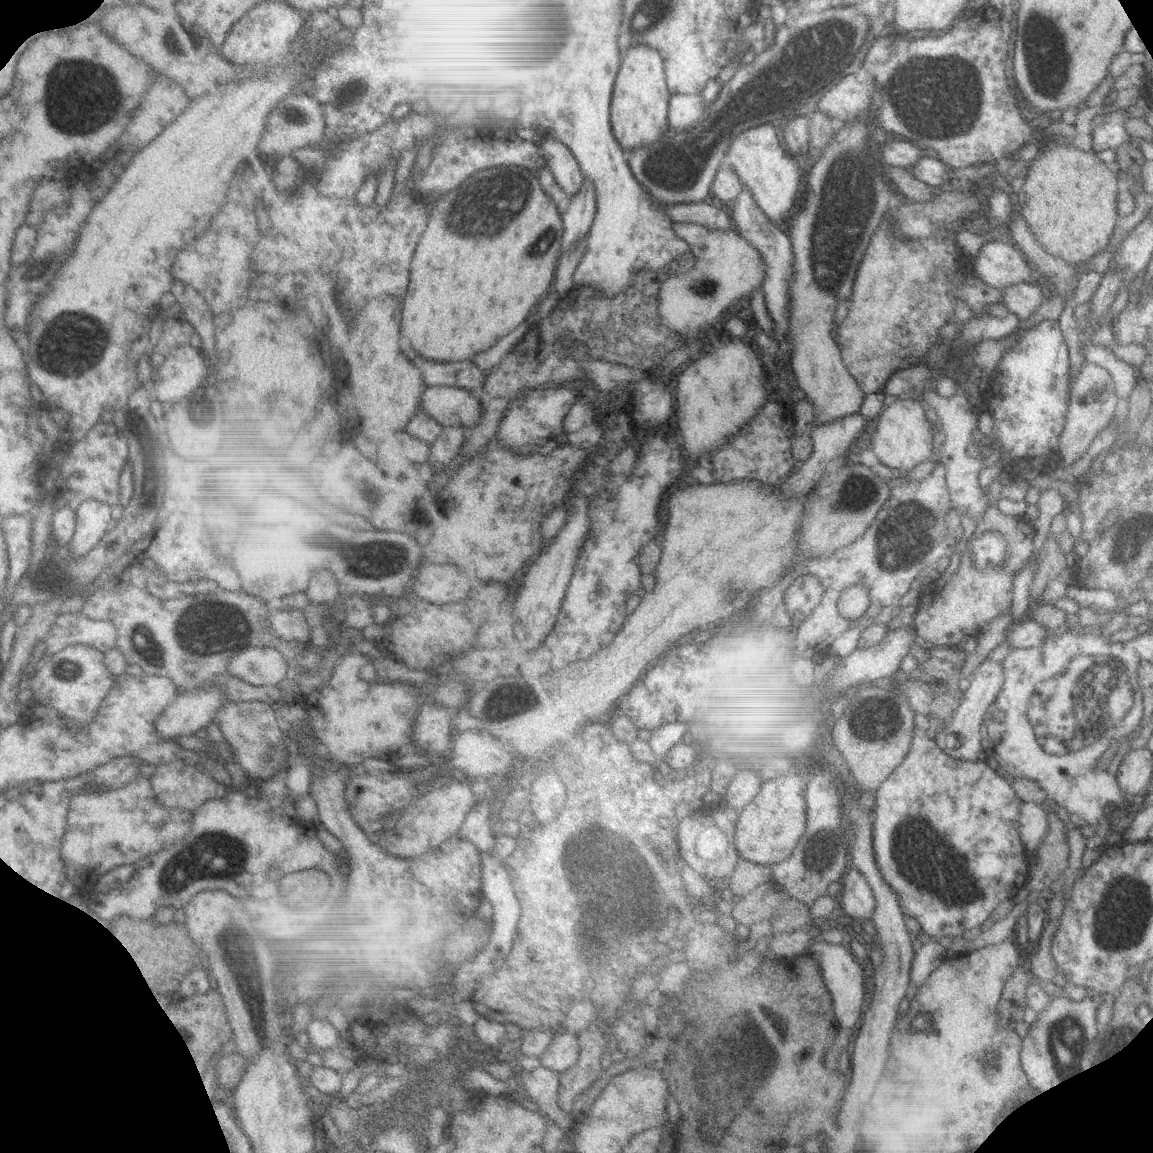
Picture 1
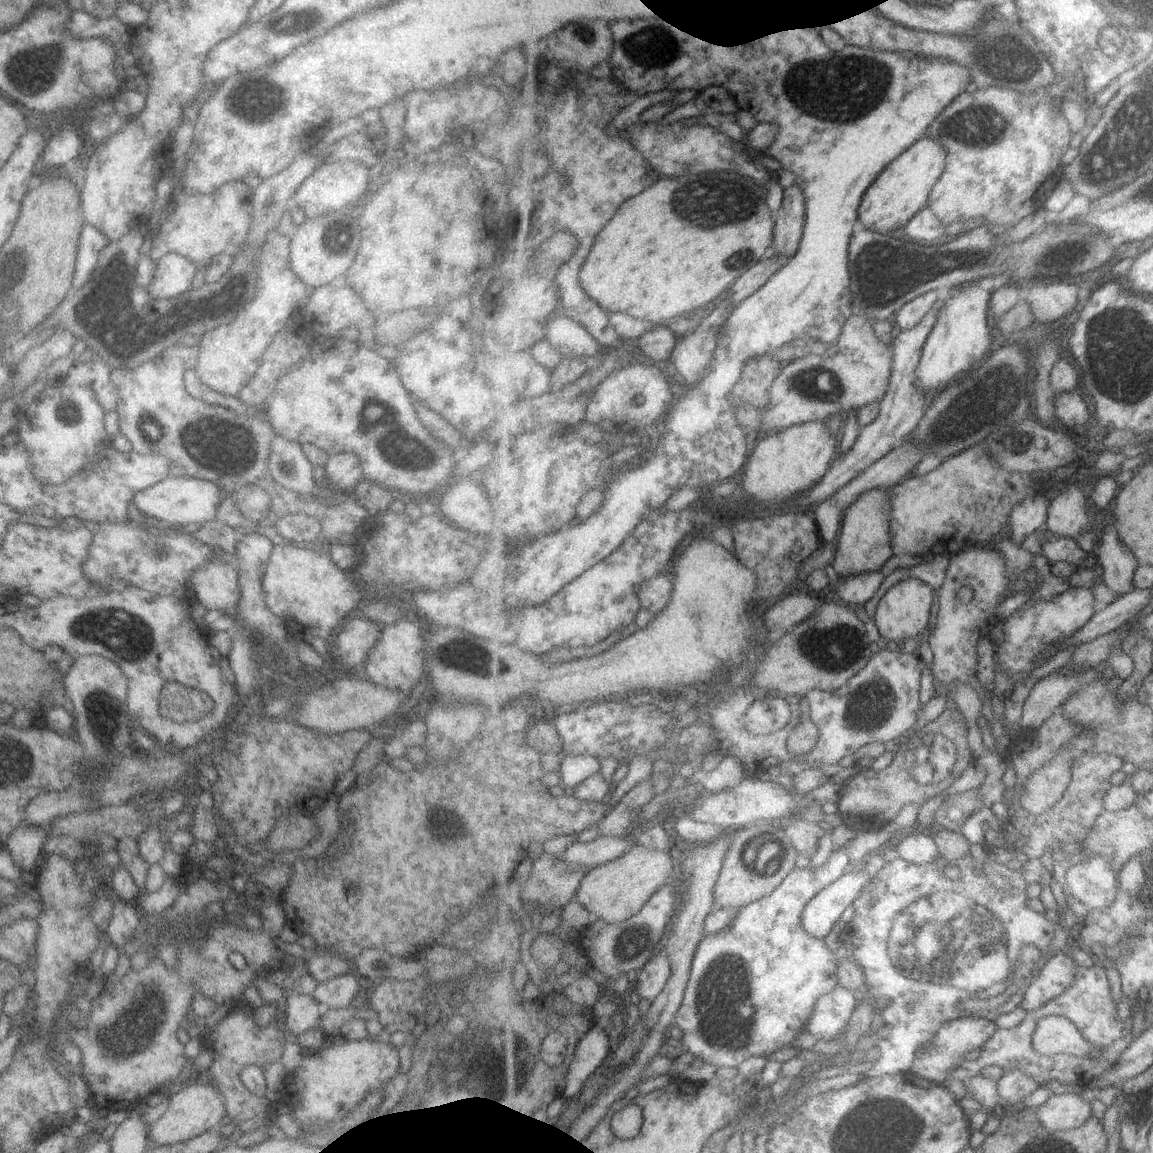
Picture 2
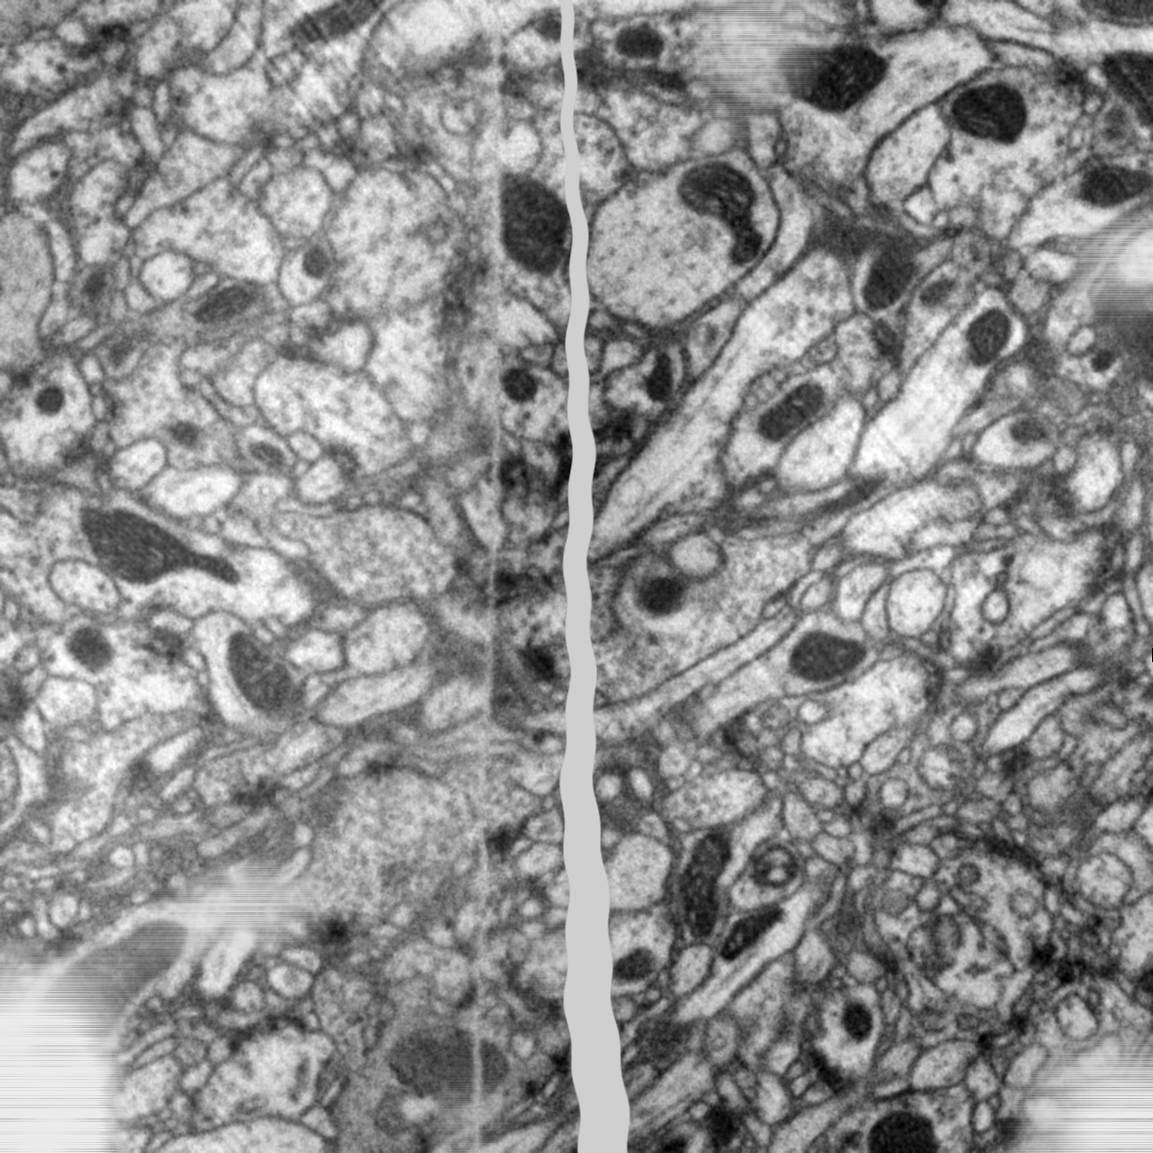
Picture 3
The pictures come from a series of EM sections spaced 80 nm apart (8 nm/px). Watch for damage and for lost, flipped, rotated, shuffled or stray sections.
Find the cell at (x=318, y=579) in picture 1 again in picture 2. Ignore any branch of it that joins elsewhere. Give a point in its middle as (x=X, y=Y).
(x=343, y=471)

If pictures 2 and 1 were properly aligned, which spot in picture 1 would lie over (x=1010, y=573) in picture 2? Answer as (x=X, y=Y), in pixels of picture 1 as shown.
(x=974, y=344)

